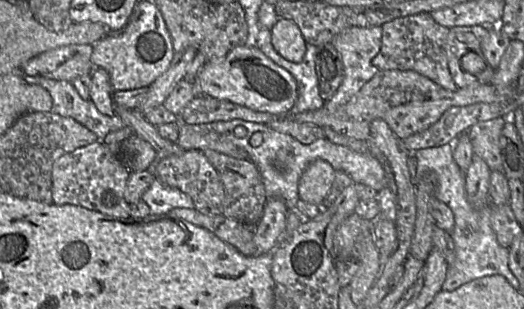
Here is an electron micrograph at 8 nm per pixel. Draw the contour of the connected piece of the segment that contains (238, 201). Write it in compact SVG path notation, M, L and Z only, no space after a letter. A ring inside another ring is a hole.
M207 149L203 153L215 168L224 188L222 212L218 215L205 215L195 208L174 208L168 213L179 219L204 228L224 242L234 246L247 256L259 256L253 237L268 201L262 176L257 166L250 160L239 160L223 153Z

